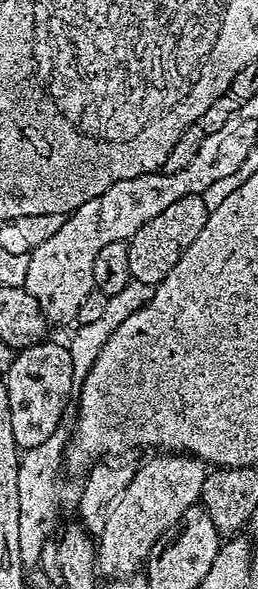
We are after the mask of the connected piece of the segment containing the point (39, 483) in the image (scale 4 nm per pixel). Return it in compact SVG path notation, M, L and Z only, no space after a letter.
M61 427L33 449L25 449L20 454L20 470L18 471L18 551L25 566L32 567L39 562L43 545L53 536L56 520L60 517L60 496L64 489L60 486L60 461L65 460L70 433Z

